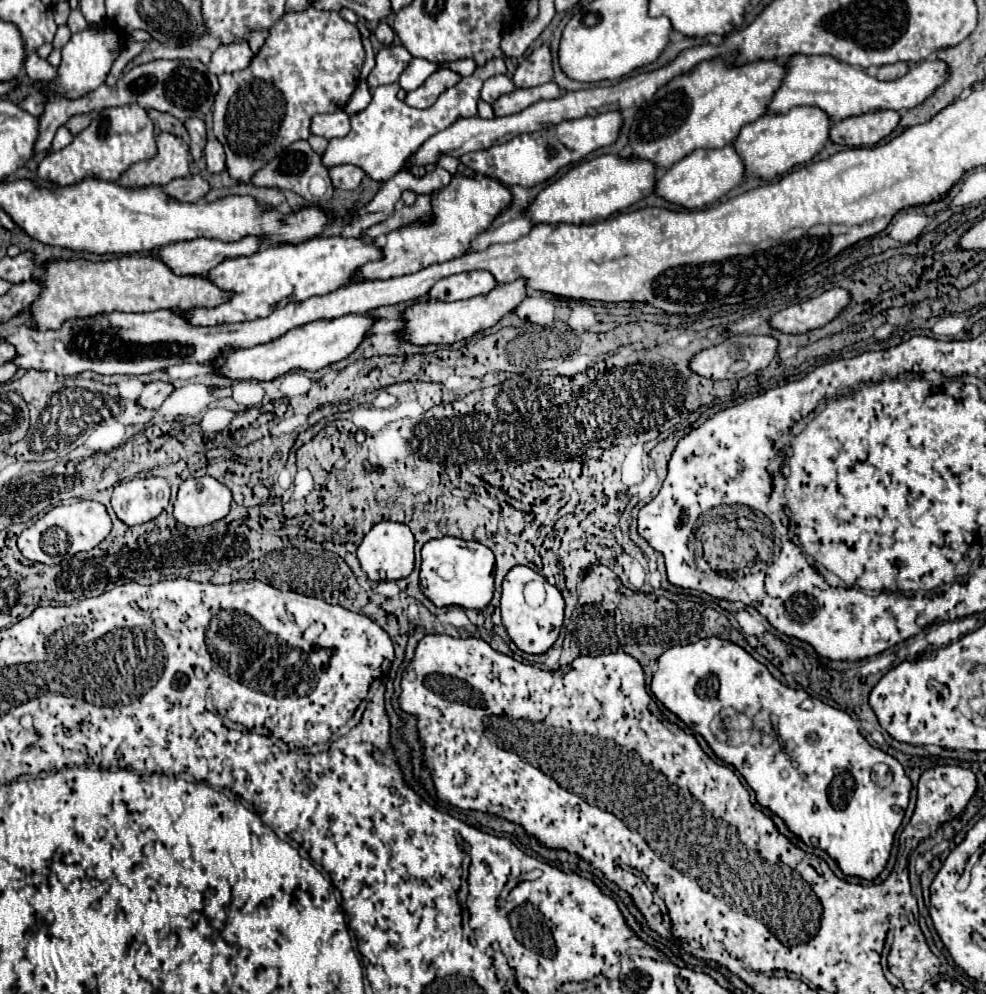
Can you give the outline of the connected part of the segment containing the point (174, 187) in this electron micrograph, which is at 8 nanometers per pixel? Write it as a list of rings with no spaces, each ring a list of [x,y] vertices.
[[[195,174],[187,178],[175,178],[169,184],[161,186],[161,190],[177,202],[199,202],[207,194],[209,184],[199,174]]]

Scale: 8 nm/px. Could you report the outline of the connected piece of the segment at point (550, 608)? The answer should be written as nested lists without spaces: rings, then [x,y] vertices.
[[[513,566],[502,583],[500,610],[502,624],[515,646],[527,654],[543,654],[555,644],[559,636],[565,602],[561,592],[551,586],[541,574],[533,572],[527,566]]]

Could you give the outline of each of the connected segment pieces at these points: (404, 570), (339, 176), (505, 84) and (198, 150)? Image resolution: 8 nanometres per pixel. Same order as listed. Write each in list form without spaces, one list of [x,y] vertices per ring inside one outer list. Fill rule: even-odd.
[[[383,520],[379,524],[375,524],[369,534],[365,534],[363,542],[357,548],[357,558],[361,562],[361,568],[365,570],[369,580],[401,580],[407,578],[414,569],[415,540],[413,534],[409,530],[409,526],[399,524],[399,522],[391,522],[391,520]]]
[[[341,164],[341,166],[333,166],[331,168],[333,186],[341,188],[341,190],[355,190],[361,184],[363,176],[365,176],[365,172],[359,166]]]
[[[491,76],[485,84],[483,84],[483,90],[481,90],[481,98],[489,104],[493,104],[499,96],[503,94],[511,94],[515,90],[515,84],[511,82],[511,78],[507,76]]]
[[[189,118],[185,120],[185,128],[191,136],[191,156],[193,160],[199,160],[203,156],[203,146],[205,146],[205,122],[201,118]]]

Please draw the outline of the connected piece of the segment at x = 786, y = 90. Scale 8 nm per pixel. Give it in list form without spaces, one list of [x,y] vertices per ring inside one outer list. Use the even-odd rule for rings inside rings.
[[[797,54],[789,60],[789,72],[781,88],[775,92],[769,104],[769,112],[781,114],[795,106],[819,106],[829,114],[831,120],[839,120],[839,118],[859,116],[867,112],[879,112],[879,110],[915,108],[947,80],[947,72],[949,72],[949,66],[943,60],[923,60],[913,68],[909,68],[905,76],[893,82],[881,82],[865,74],[861,68],[843,64],[831,56]]]

